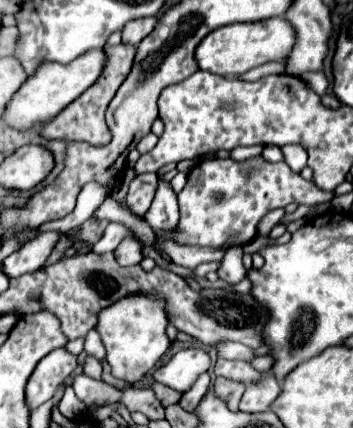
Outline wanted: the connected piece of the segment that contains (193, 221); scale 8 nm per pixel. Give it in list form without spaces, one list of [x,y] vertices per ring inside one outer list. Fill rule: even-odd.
[[[262,156],[236,162],[232,158],[218,160],[206,158],[194,166],[188,174],[188,182],[178,194],[180,222],[174,233],[156,231],[156,236],[165,237],[176,244],[190,246],[244,246],[254,240],[258,222],[270,210],[284,208],[292,202],[330,202],[332,194],[322,192],[314,182],[304,180],[292,172],[286,162],[270,164]]]

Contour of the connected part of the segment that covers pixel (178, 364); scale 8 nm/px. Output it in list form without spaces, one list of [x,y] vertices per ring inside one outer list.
[[[186,348],[176,352],[169,362],[153,372],[153,378],[178,392],[188,390],[202,370],[210,368],[210,356],[202,348]]]

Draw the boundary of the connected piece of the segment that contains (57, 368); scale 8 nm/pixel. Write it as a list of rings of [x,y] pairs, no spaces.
[[[58,348],[44,356],[44,360],[40,360],[36,372],[32,372],[28,380],[28,410],[32,412],[40,404],[48,402],[54,396],[56,388],[74,372],[76,366],[78,358],[64,348]]]

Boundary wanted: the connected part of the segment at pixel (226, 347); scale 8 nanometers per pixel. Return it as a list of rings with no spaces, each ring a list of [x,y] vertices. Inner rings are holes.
[[[226,342],[226,344],[220,344],[216,346],[218,348],[218,356],[220,358],[228,358],[228,360],[252,360],[256,354],[252,348],[244,346],[244,344],[238,344],[238,342]]]

